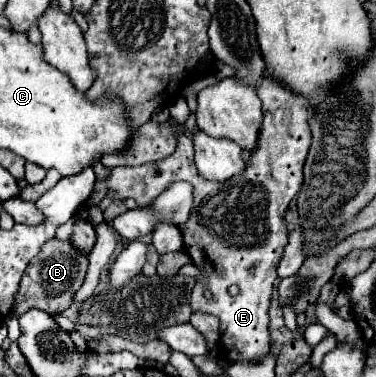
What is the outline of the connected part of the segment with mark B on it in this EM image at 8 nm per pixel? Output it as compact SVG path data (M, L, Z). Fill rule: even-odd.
M52 238L42 246L42 252L38 252L34 260L30 260L22 276L18 296L50 296L50 312L62 312L70 306L72 294L82 286L86 268L88 268L88 256L78 256L78 252L70 248L68 240L62 242Z

